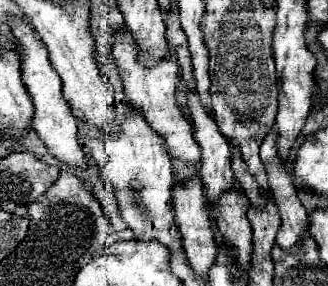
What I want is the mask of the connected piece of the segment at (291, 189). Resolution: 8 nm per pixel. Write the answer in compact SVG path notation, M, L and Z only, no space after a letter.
M271 130L261 144L261 160L269 176L269 186L271 186L275 204L281 214L281 228L277 232L277 244L289 250L291 246L299 242L299 238L307 234L309 220L307 220L307 210L297 198L293 180L279 160L275 140L277 140L277 132Z

